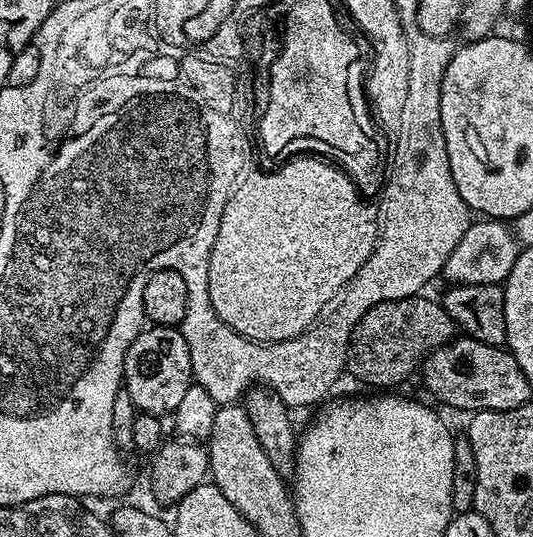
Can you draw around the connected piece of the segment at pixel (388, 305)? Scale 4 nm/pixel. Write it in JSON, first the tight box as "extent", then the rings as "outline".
{"extent":[345,296,455,388],"outline":[[[426,296],[391,300],[383,304],[375,304],[359,320],[349,343],[349,358],[345,362],[348,377],[358,378],[365,386],[381,386],[377,388],[397,388],[400,382],[408,380],[412,374],[418,373],[425,357],[441,346],[446,346],[455,337],[455,327],[451,316],[447,316],[444,305],[440,301],[432,302]]]}

